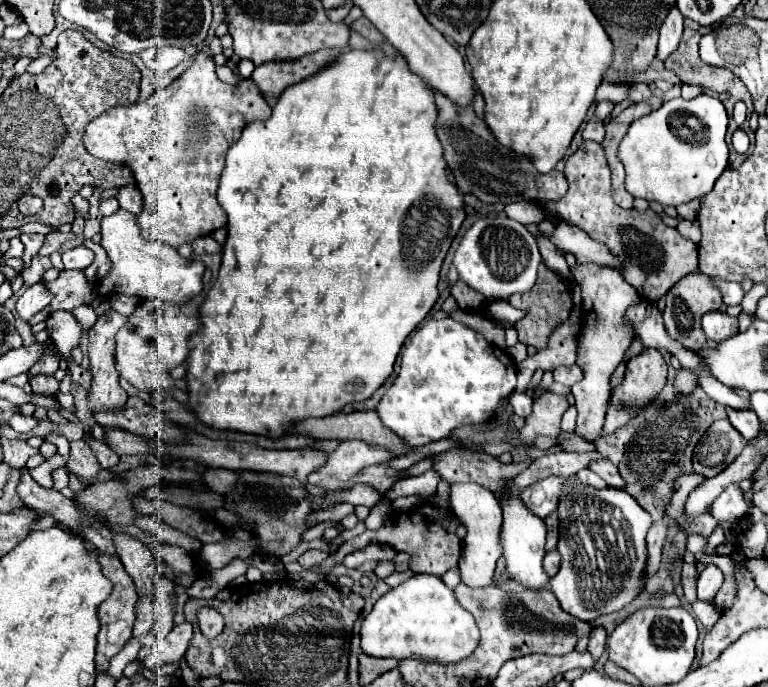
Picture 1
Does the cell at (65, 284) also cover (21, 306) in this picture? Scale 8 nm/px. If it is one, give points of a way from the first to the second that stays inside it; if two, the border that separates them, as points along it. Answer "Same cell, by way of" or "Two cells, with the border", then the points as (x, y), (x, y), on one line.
Two cells, with the border (28, 322), (34, 315), (42, 311), (53, 300), (53, 293), (49, 291), (49, 289), (47, 289), (47, 287), (44, 285), (44, 282)

